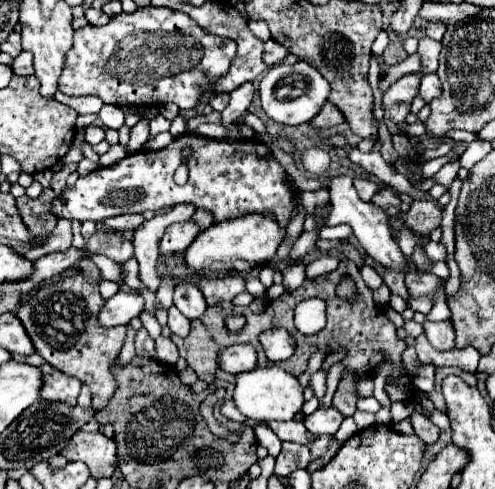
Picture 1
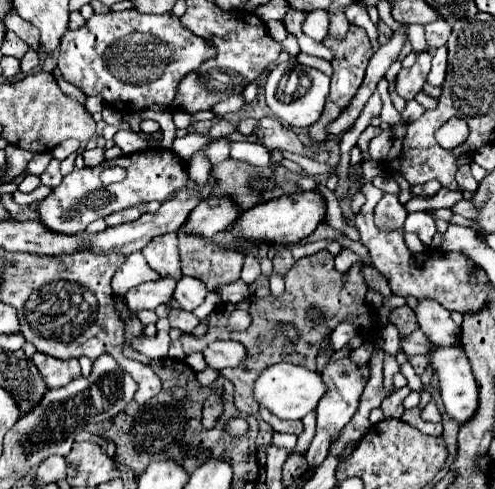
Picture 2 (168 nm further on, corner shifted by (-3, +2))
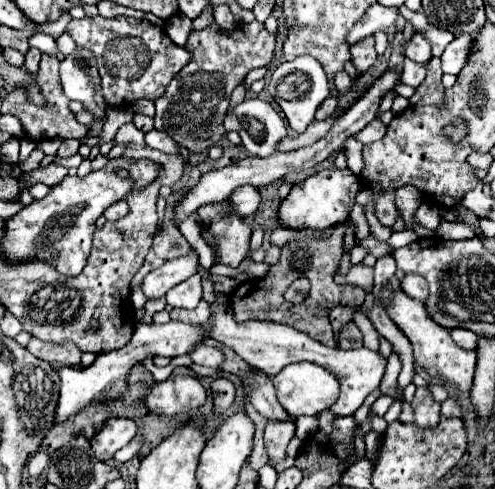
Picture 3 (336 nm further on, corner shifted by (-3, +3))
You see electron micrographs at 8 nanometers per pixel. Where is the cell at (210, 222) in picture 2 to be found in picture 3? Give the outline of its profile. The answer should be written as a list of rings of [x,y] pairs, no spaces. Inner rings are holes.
[[[241,186],[241,188],[233,190],[233,194],[229,196],[227,212],[247,218],[257,210],[259,202],[261,202],[261,198],[259,198],[259,192],[255,186]]]

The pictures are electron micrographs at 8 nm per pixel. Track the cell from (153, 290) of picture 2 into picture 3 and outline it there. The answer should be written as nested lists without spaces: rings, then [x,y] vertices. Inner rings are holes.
[[[191,252],[189,256],[169,260],[161,268],[149,272],[141,284],[147,300],[163,298],[173,286],[177,286],[179,282],[193,276],[197,272],[197,262],[199,262],[197,252]]]

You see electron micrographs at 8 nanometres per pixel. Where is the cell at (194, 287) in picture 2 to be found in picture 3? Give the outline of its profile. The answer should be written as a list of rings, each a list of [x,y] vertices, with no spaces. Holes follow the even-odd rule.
[[[193,274],[189,280],[177,284],[165,296],[167,304],[171,304],[173,308],[185,308],[185,310],[197,308],[201,298],[203,298],[203,282],[199,274]]]

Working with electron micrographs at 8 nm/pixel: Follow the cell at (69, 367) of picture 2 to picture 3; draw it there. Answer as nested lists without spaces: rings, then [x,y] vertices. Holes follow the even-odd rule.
[[[31,338],[27,350],[33,356],[37,356],[37,358],[49,362],[49,364],[53,364],[53,368],[57,368],[61,364],[63,366],[75,366],[81,360],[81,350],[73,342],[65,342],[65,344],[45,344],[41,340]]]

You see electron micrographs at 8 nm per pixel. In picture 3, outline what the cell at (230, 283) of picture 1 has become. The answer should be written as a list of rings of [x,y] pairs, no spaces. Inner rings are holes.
[[[205,204],[197,210],[201,222],[201,238],[211,244],[215,264],[237,268],[249,248],[251,226],[239,216],[225,214],[227,204]]]

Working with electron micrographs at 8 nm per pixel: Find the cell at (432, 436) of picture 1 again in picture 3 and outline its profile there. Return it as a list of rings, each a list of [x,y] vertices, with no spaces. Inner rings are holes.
[[[417,388],[415,398],[411,402],[413,414],[415,414],[415,424],[423,428],[435,428],[439,420],[439,402],[433,402],[429,396],[427,388]]]

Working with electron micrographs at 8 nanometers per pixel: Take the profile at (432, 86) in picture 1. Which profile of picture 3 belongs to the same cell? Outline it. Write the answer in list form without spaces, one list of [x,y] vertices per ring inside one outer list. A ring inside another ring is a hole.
[[[471,34],[457,36],[441,54],[443,74],[459,74],[467,62],[467,56],[471,54],[471,48],[473,48],[473,36]]]

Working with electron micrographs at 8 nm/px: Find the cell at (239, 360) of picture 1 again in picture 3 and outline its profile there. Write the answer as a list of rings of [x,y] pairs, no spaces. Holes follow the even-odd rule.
[[[199,346],[191,352],[191,358],[195,364],[201,366],[211,366],[211,368],[219,368],[225,362],[225,354],[217,348],[209,348],[209,346]]]

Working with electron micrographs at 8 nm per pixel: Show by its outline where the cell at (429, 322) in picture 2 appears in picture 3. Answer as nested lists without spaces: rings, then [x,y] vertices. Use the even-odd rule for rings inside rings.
[[[409,274],[405,276],[405,280],[401,282],[401,290],[409,296],[409,298],[415,298],[415,300],[425,300],[429,298],[429,288],[427,288],[427,282],[417,276],[417,274]]]

